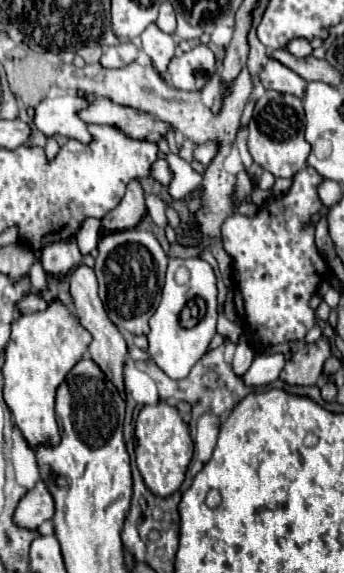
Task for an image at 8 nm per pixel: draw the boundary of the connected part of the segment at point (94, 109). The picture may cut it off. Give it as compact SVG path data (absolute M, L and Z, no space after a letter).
M96 96L86 98L90 100L90 106L80 112L80 118L84 122L118 126L132 138L146 138L152 142L158 142L160 136L164 136L170 128L166 126L166 122L158 122L150 114L136 112L134 108L128 106L118 106L108 98L96 98Z

